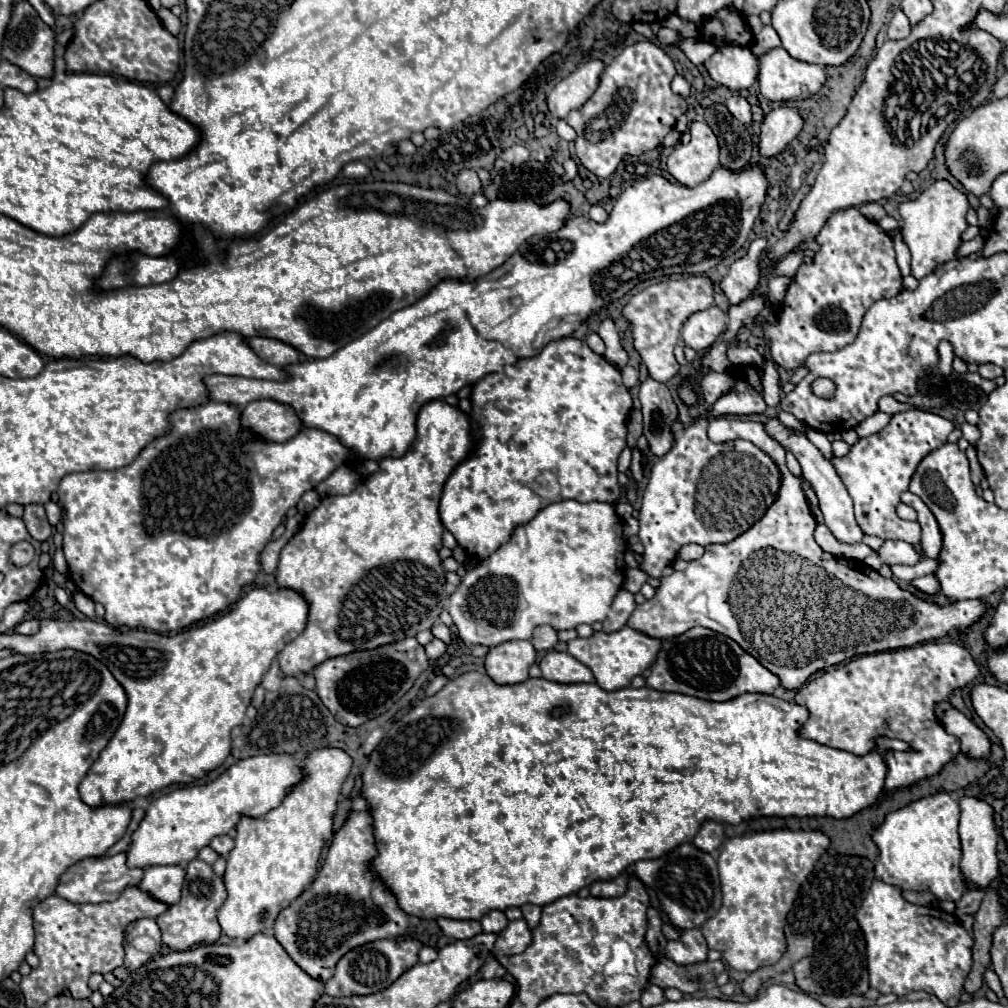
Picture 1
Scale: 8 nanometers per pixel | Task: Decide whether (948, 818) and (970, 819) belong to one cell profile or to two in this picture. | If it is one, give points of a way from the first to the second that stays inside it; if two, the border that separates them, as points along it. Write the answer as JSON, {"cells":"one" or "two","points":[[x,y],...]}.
{"cells":"two","points":[[962,797],[959,804],[961,815],[958,827],[962,846],[959,868],[967,888]]}

